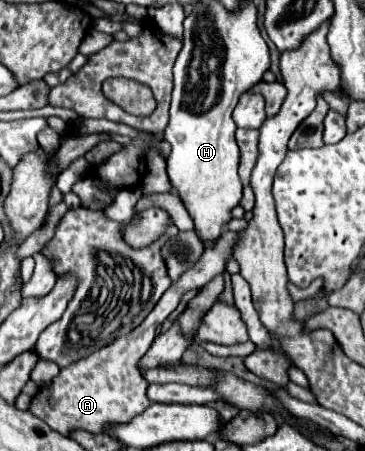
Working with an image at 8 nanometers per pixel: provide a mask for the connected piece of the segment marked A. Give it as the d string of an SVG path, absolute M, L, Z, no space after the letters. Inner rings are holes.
M224 231L212 247L204 249L204 255L200 255L196 265L192 265L188 271L184 271L184 275L180 275L180 279L172 281L168 291L160 297L160 301L156 303L156 307L152 309L152 313L144 319L144 323L140 327L136 327L128 335L116 339L102 351L90 355L88 359L80 359L74 365L62 369L58 373L58 377L54 379L54 383L50 387L44 387L32 399L30 411L36 417L40 417L42 421L46 421L52 429L60 431L62 435L70 435L72 431L78 431L78 429L84 429L90 433L104 433L106 425L130 423L136 415L140 415L150 405L150 401L146 397L148 381L140 375L140 371L136 367L138 359L152 345L152 339L156 337L156 329L178 307L180 295L184 295L184 291L202 287L214 275L218 275L226 269L226 261L232 257L232 247L236 245L236 239L240 239L238 233Z

